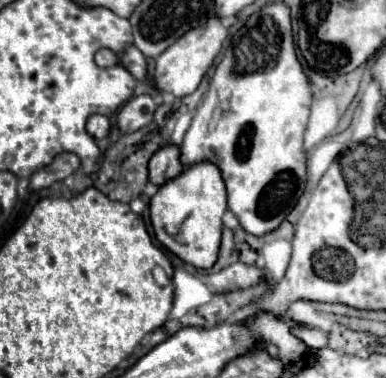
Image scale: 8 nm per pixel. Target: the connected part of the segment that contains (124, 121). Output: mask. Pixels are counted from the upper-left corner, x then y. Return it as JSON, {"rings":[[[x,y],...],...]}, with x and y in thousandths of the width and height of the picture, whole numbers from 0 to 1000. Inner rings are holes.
{"rings":[[[360,251],[360,257],[334,262],[303,304],[303,331],[313,352],[345,352],[386,331],[402,288],[407,288],[407,272],[391,251]]]}

